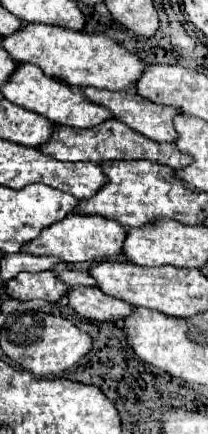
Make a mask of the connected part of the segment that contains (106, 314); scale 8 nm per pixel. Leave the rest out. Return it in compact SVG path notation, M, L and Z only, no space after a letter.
M97 286L71 288L69 296L65 298L69 308L73 308L81 318L87 320L99 320L99 322L121 320L133 310L133 306L101 292Z

